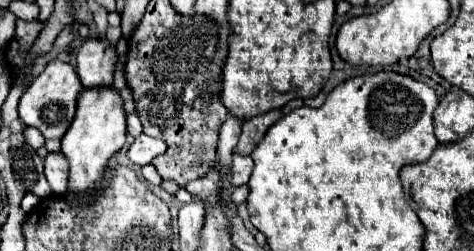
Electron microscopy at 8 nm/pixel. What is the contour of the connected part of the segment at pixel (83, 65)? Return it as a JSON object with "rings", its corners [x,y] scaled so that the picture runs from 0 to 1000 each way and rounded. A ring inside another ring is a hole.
{"rings":[[[186,155],[165,203],[165,307],[177,347],[232,347],[241,323],[245,195],[224,155]]]}

